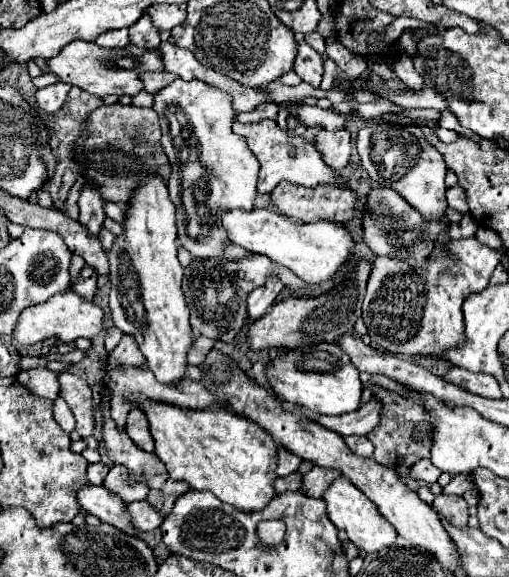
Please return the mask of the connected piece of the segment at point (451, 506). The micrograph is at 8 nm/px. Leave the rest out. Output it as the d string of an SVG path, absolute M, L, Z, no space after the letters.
M439 495L433 501L433 507L439 509L453 525L465 527L467 525L467 503L459 495Z

